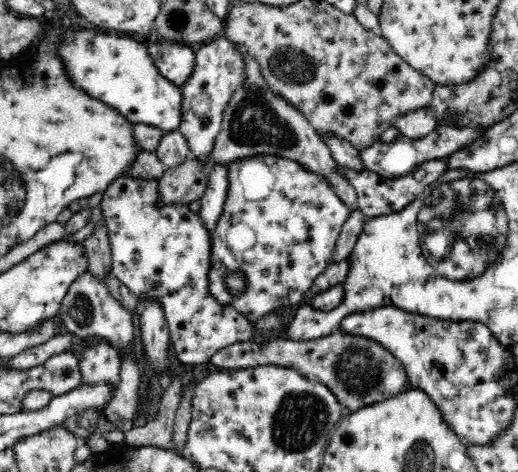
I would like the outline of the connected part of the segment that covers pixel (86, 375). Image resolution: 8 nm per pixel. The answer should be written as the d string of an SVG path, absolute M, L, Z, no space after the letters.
M106 340L84 341L84 346L75 350L80 372L81 386L108 384L117 390L121 384L120 358L118 352Z

